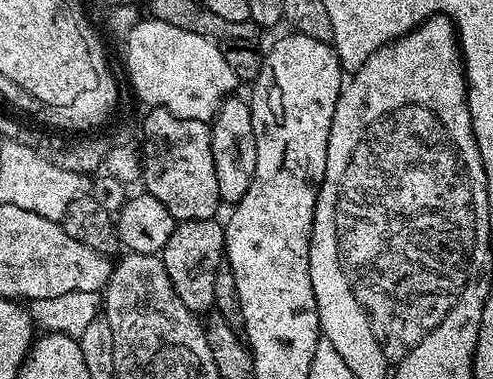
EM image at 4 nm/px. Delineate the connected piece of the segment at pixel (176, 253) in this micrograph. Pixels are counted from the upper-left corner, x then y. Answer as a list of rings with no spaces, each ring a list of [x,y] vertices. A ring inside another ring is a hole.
[[[217,219],[183,220],[175,223],[172,238],[161,250],[162,261],[172,278],[175,294],[195,314],[206,314],[214,308],[216,270],[224,263],[226,229]]]

